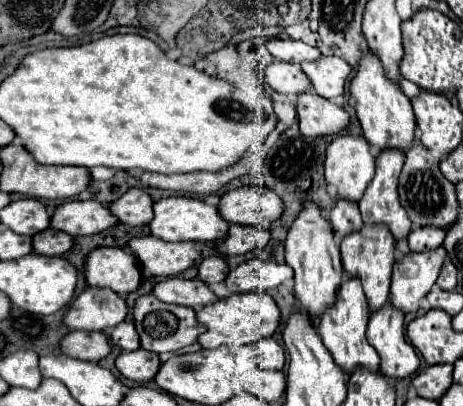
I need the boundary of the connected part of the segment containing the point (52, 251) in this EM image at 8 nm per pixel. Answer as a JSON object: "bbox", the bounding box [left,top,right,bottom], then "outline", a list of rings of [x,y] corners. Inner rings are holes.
{"bbox":[34,229,74,257],"outline":[[[46,229],[44,233],[34,235],[34,253],[38,255],[46,255],[46,257],[58,257],[64,255],[66,251],[72,249],[74,237],[62,231],[54,231],[54,229]]]}

